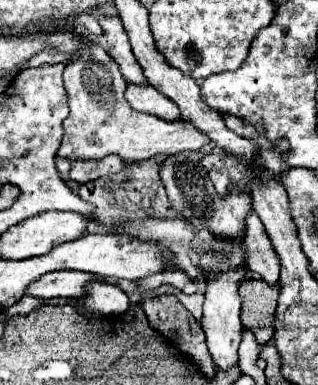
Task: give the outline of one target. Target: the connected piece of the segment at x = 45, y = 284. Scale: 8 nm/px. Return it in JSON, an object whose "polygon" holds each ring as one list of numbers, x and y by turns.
{"polygon":[[77,270,49,272,47,276,41,276,41,280,31,284,31,288,27,288,27,294,37,296,37,298,77,300,77,298,83,298,87,294,85,286,95,282,95,280,103,280,103,278,89,274,89,272,77,272]]}

